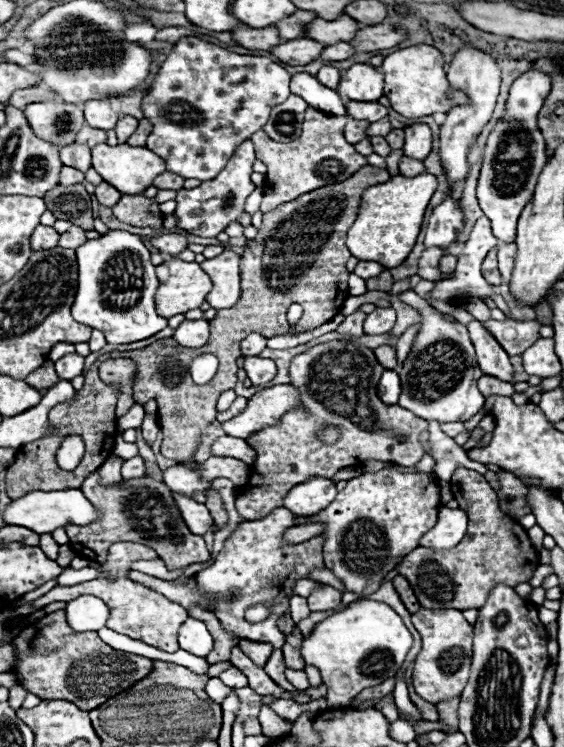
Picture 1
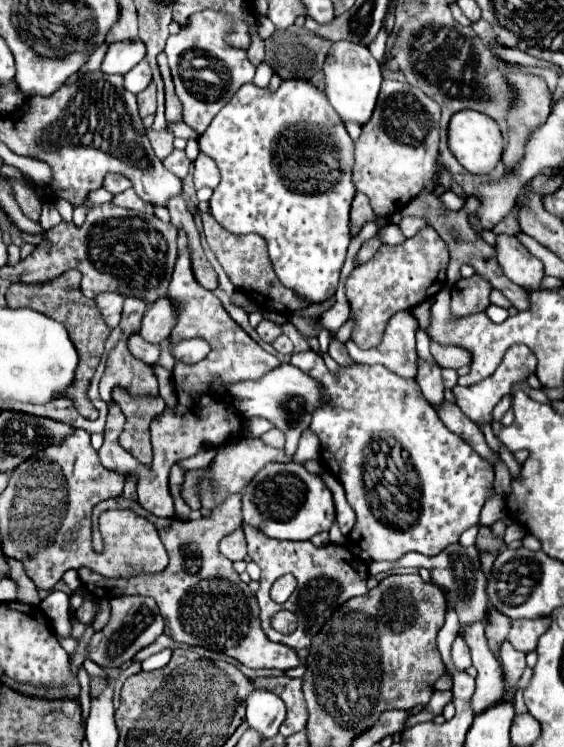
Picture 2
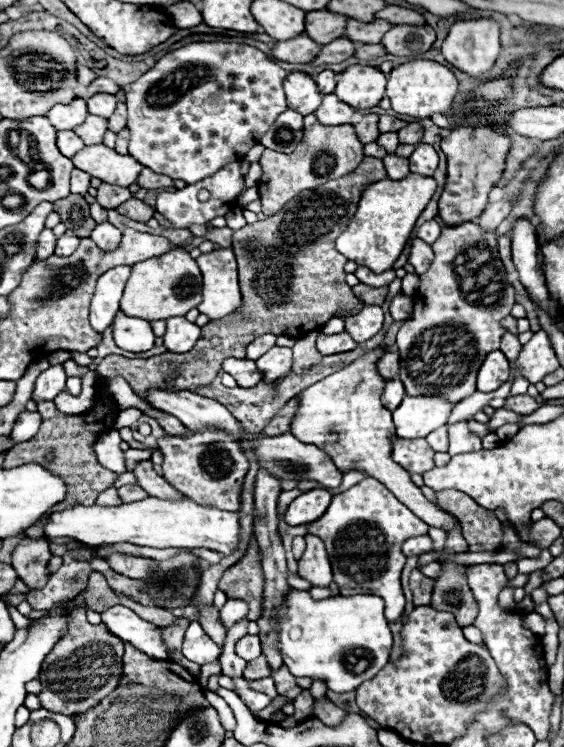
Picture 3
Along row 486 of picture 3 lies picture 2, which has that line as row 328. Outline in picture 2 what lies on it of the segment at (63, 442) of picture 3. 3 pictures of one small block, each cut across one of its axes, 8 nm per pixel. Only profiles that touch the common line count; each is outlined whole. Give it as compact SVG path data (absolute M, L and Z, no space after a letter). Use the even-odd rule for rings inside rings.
M68 270L64 276L56 278L54 282L48 282L48 284L20 284L20 282L16 282L6 290L6 300L8 300L10 308L28 306L28 308L32 308L36 312L42 312L42 314L46 314L46 316L50 316L50 318L54 318L54 320L58 320L66 326L66 330L70 334L70 340L74 342L76 350L80 352L80 366L76 370L76 380L68 388L66 396L74 398L74 406L84 418L96 420L98 410L92 406L86 392L88 392L90 378L94 376L96 366L100 362L100 356L104 352L104 342L110 334L110 328L104 324L102 314L98 314L98 308L80 294L80 272Z

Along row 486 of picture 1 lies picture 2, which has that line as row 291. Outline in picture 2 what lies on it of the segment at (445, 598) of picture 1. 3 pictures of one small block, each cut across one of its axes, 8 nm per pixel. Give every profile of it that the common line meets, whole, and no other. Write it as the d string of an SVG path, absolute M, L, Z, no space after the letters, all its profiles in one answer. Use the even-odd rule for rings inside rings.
M480 274L458 280L452 286L452 316L462 318L468 314L484 312L490 306L490 292L492 284Z

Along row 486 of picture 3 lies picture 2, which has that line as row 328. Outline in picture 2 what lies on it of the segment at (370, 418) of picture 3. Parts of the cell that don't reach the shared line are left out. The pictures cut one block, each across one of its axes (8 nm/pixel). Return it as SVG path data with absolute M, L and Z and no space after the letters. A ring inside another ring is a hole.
M398 312L390 318L380 346L372 350L360 350L352 340L346 342L346 350L354 362L382 364L388 370L404 378L416 378L418 354L416 354L416 330L418 322L410 312Z

